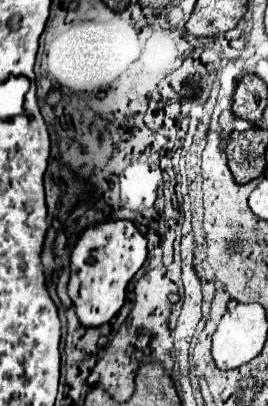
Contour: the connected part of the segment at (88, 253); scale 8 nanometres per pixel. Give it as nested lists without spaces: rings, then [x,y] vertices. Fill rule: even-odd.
[[[108,221],[86,229],[72,249],[72,277],[68,295],[76,305],[76,315],[84,327],[100,327],[108,323],[124,305],[126,285],[146,261],[148,249],[144,235],[130,221]]]

